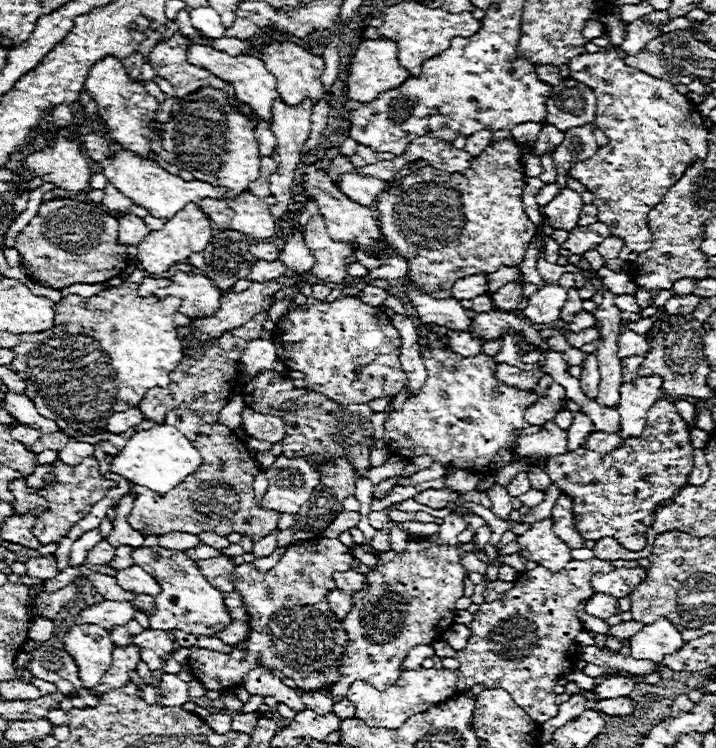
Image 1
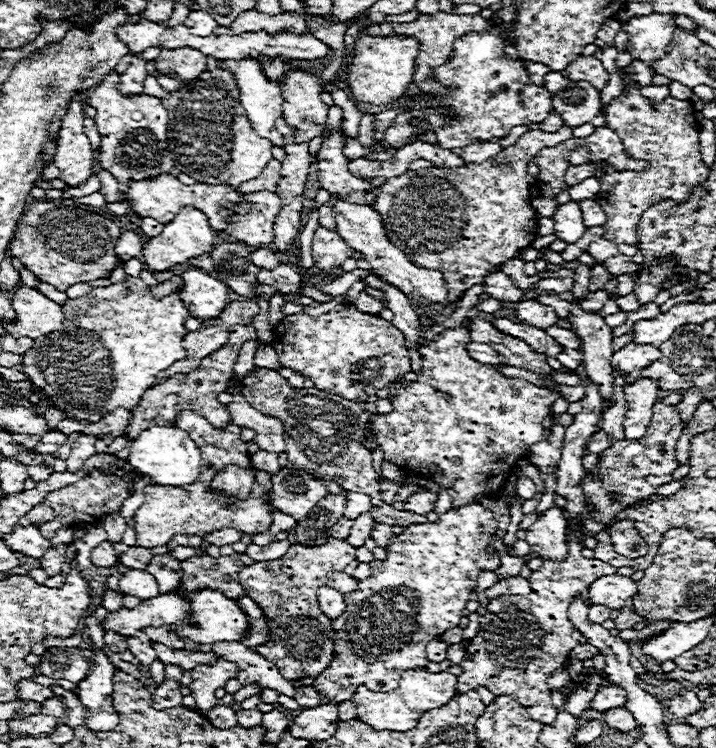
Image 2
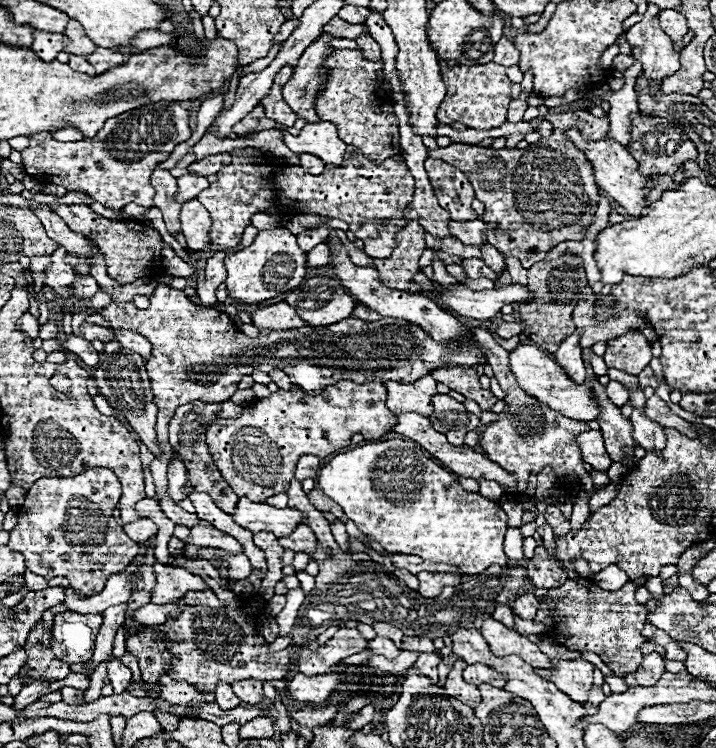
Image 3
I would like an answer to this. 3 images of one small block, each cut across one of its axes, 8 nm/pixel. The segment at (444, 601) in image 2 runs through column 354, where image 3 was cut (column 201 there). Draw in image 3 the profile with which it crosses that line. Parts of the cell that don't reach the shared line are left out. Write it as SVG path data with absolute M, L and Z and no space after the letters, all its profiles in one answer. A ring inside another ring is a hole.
M202 590L202 592L186 592L182 596L186 600L186 608L178 612L178 616L170 616L166 624L152 626L154 632L162 634L166 644L170 644L170 654L172 654L172 668L168 672L170 678L174 680L186 680L194 684L198 690L214 690L218 682L238 682L246 678L254 680L278 680L284 678L290 670L292 658L290 650L278 650L272 652L266 648L266 640L258 634L256 626L248 622L252 614L264 614L256 612L250 606L242 606L244 602L240 600L238 608L228 608L224 606L212 590Z

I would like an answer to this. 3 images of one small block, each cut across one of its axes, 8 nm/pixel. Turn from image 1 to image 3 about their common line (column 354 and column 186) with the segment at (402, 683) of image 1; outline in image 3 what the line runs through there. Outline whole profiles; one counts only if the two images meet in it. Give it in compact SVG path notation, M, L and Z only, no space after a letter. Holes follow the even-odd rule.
M162 676L162 680L158 684L160 684L160 698L170 702L172 706L180 704L180 706L194 708L196 704L214 702L214 692L200 692L192 684L172 680L170 676Z

